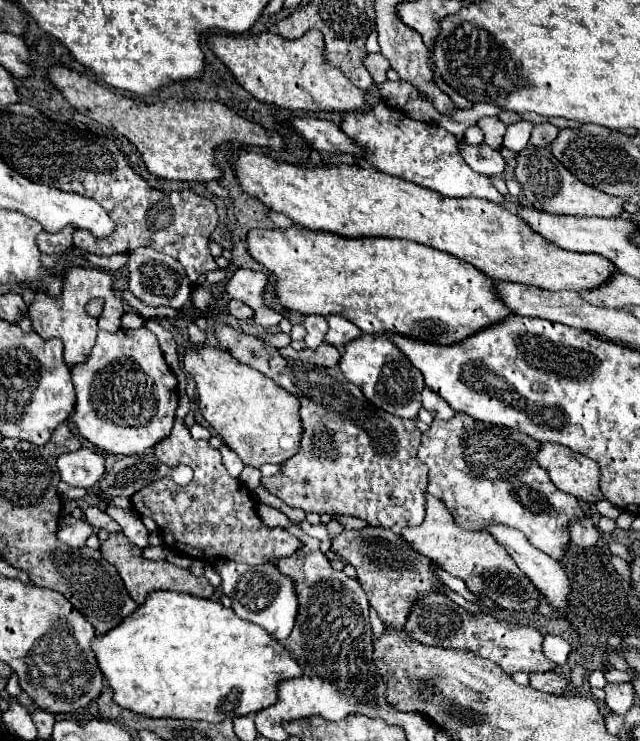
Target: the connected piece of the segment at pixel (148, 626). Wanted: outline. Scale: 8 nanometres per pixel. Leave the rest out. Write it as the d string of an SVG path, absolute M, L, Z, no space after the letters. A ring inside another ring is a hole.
M156 590L156 592L148 594L146 602L140 604L128 618L124 618L124 622L120 622L120 626L114 626L112 630L108 630L108 634L96 636L92 640L92 650L96 654L96 662L100 666L100 672L104 674L104 682L112 690L114 702L126 710L132 710L132 712L142 714L142 716L150 716L150 718L188 718L188 720L208 720L208 722L216 724L222 720L234 720L238 716L256 714L258 710L264 710L276 702L276 684L278 682L288 680L288 678L296 678L302 674L298 662L294 658L290 658L290 654L284 650L284 646L280 642L276 642L274 638L270 638L260 626L240 620L232 608L224 608L220 602L204 600L204 598L196 598L196 596L172 592L172 590L168 590L168 592Z

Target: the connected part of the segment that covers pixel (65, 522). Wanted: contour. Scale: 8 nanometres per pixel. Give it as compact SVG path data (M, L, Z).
M70 514L60 516L60 526L58 526L60 542L74 546L74 548L82 548L82 546L86 546L86 540L90 534L92 534L92 526L88 526L86 520L76 520Z

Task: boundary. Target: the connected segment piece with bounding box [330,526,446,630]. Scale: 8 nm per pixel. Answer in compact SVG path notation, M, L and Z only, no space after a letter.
M364 526L360 530L344 530L342 534L330 536L330 540L330 550L356 568L356 578L362 590L368 594L370 606L374 606L380 620L398 630L404 628L416 600L432 592L446 594L446 584L436 576L438 566L430 558L416 554L416 550L412 550L412 546L408 546L400 534L392 534L392 530Z

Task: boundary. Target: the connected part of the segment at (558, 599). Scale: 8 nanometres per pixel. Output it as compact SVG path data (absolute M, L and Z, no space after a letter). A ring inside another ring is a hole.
M484 526L484 530L488 534L492 534L496 538L496 542L500 542L500 546L504 546L504 550L510 554L510 558L516 562L516 566L548 596L548 600L552 602L552 606L556 608L556 612L560 614L560 618L564 618L566 612L566 598L570 594L570 582L562 570L562 566L554 560L548 558L548 554L544 554L542 550L536 550L528 538L524 538L524 534L520 534L520 530L512 530L510 526Z

